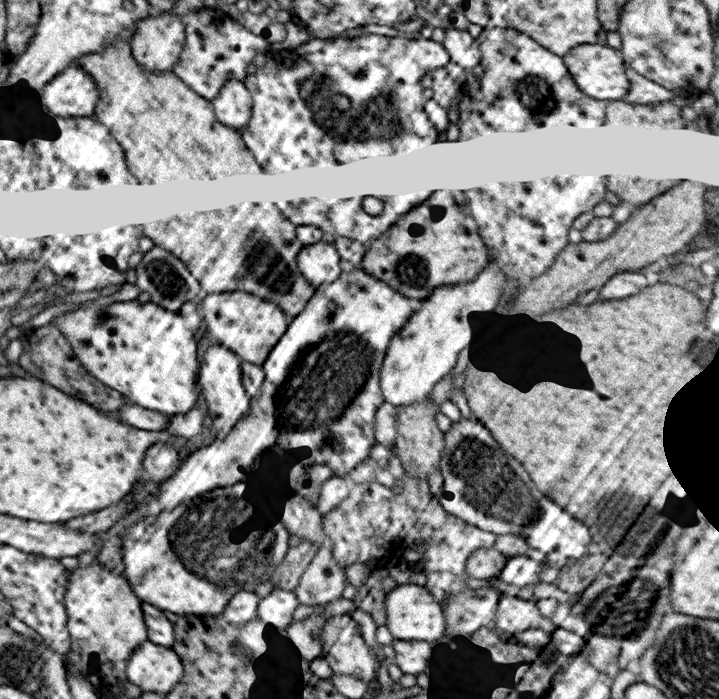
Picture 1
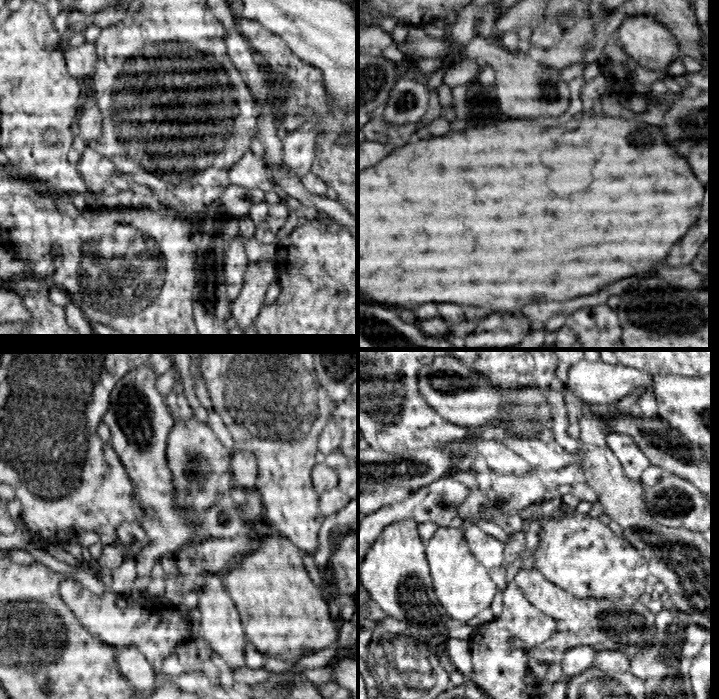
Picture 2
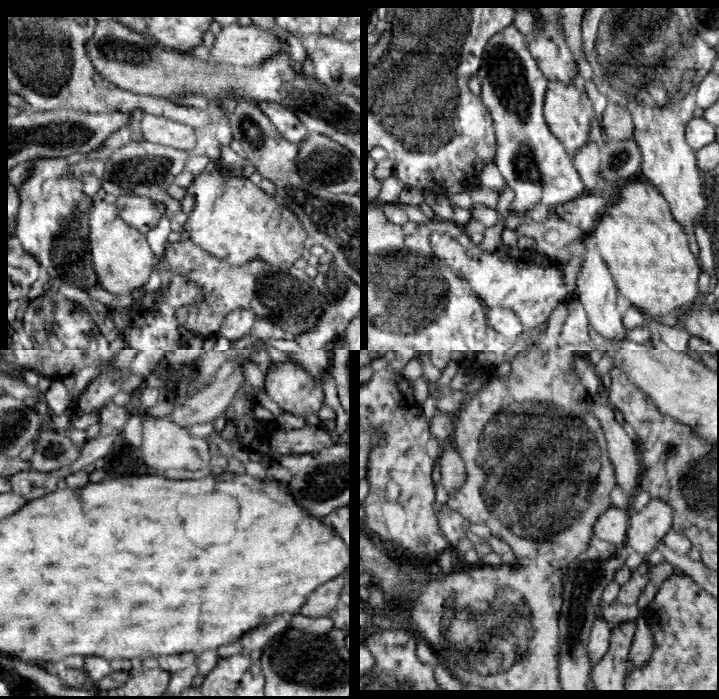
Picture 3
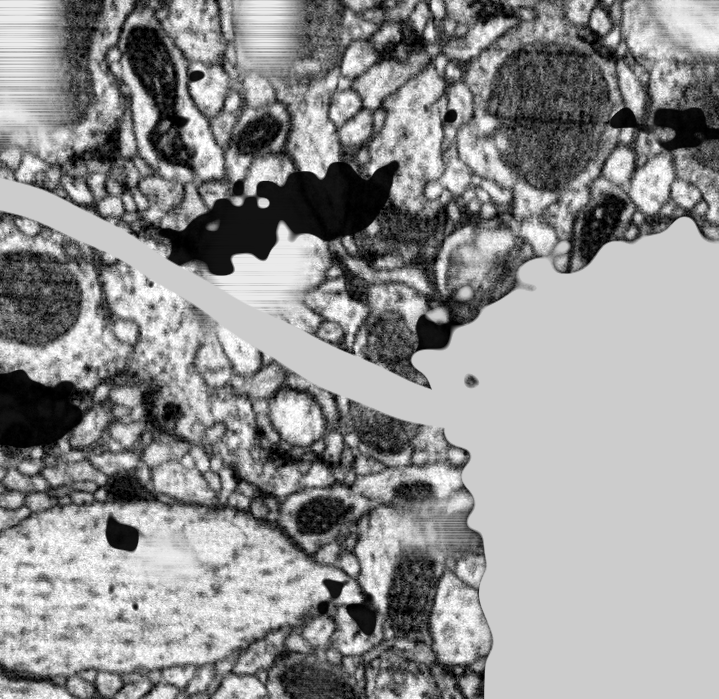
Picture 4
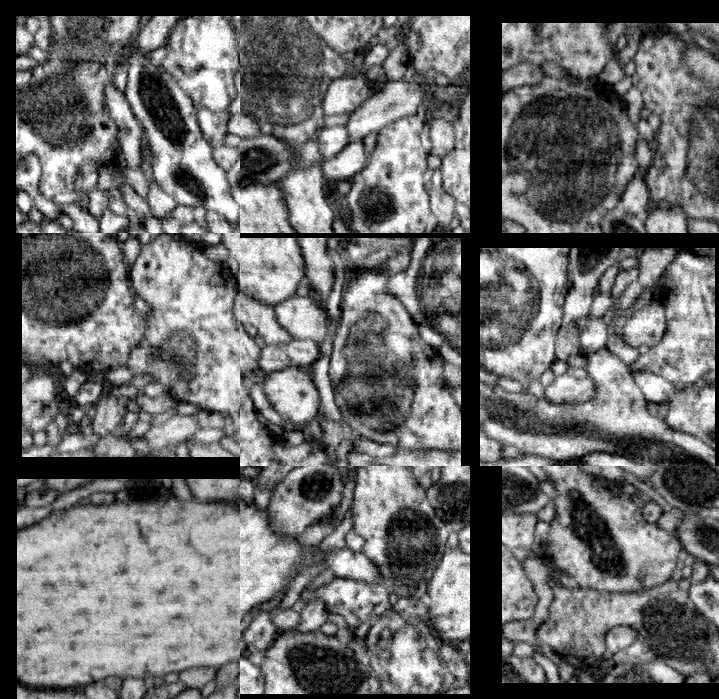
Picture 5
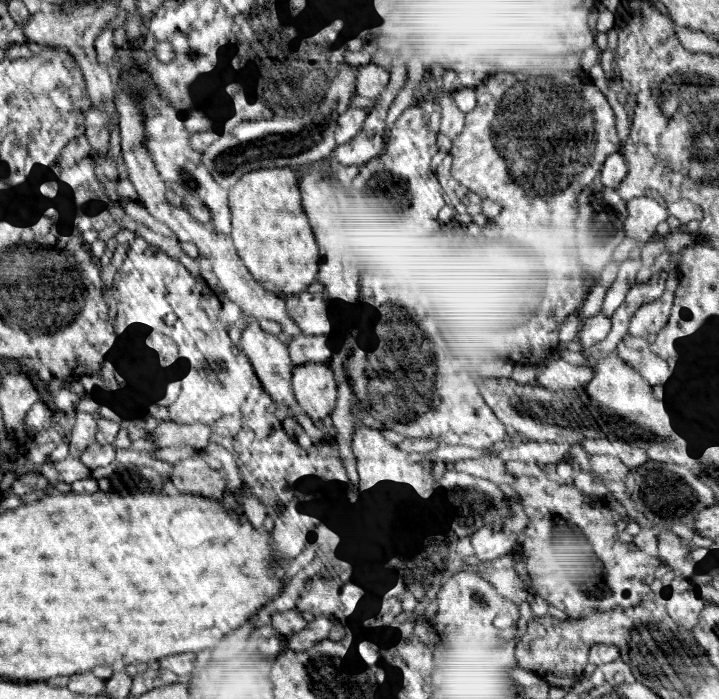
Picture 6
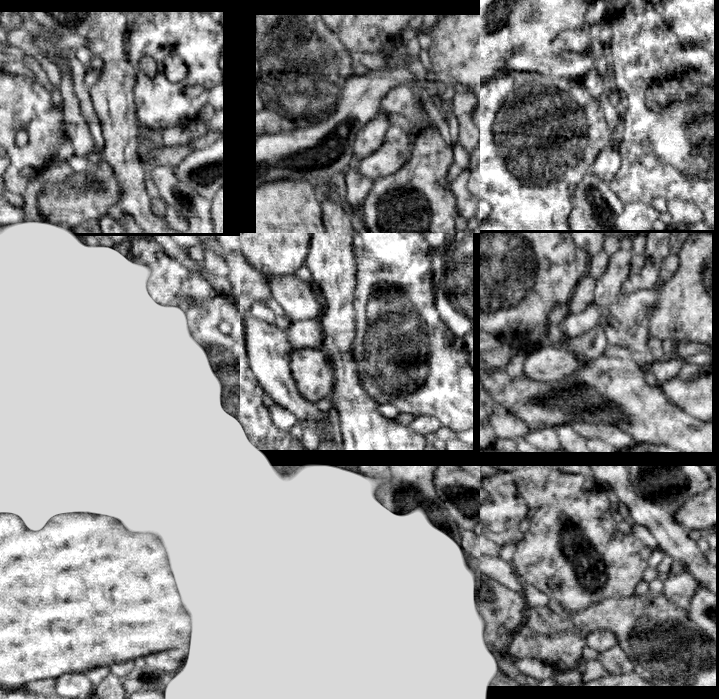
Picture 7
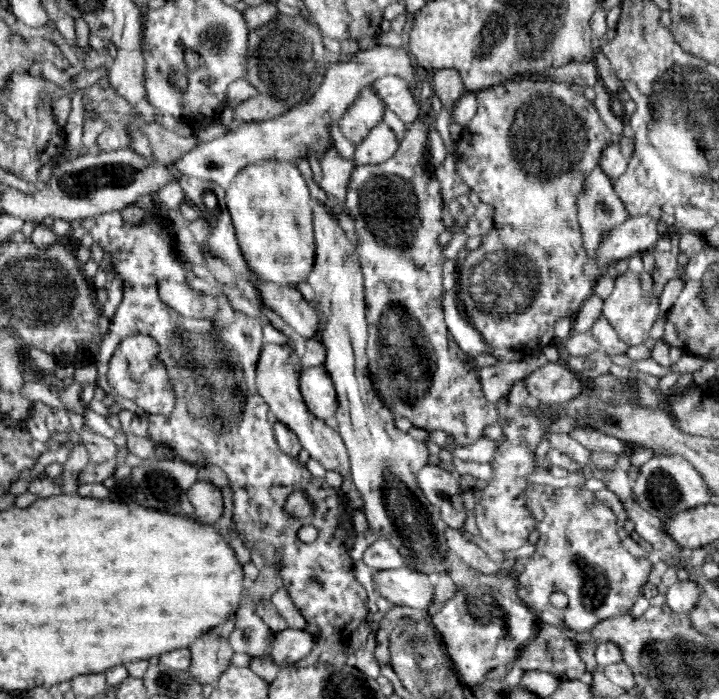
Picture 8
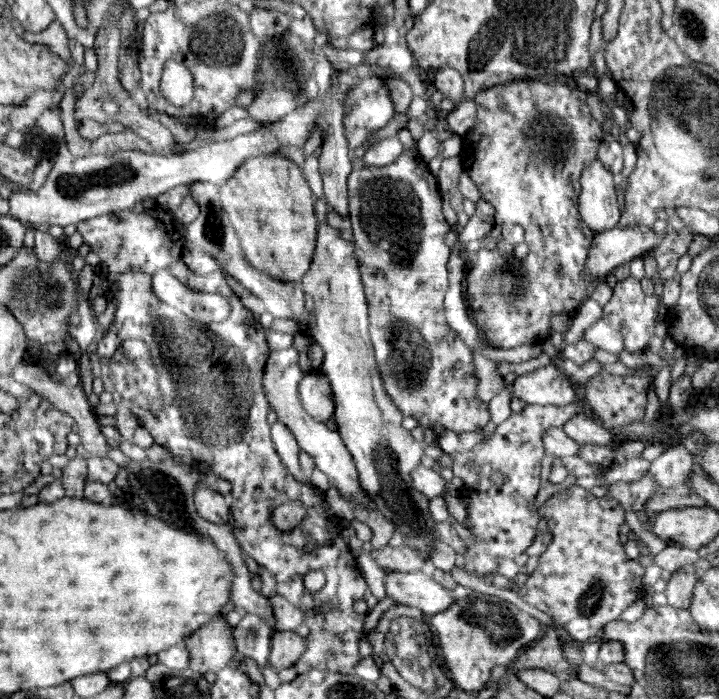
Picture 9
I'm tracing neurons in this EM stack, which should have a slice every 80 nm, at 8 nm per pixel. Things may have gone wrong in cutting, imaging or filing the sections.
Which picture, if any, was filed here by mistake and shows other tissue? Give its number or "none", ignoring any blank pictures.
1

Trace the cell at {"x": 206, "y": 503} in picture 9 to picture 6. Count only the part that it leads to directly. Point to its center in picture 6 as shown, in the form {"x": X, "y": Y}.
{"x": 193, "y": 476}

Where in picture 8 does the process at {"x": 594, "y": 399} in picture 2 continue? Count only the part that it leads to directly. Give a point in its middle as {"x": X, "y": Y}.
{"x": 553, "y": 384}

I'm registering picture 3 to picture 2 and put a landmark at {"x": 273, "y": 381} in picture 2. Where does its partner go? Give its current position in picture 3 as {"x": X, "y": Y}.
{"x": 645, "y": 35}

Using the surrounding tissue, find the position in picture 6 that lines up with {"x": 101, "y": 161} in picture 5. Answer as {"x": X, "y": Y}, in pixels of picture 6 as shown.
{"x": 85, "y": 146}

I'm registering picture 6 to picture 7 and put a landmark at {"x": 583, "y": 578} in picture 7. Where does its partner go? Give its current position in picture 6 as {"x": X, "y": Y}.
{"x": 586, "y": 592}

